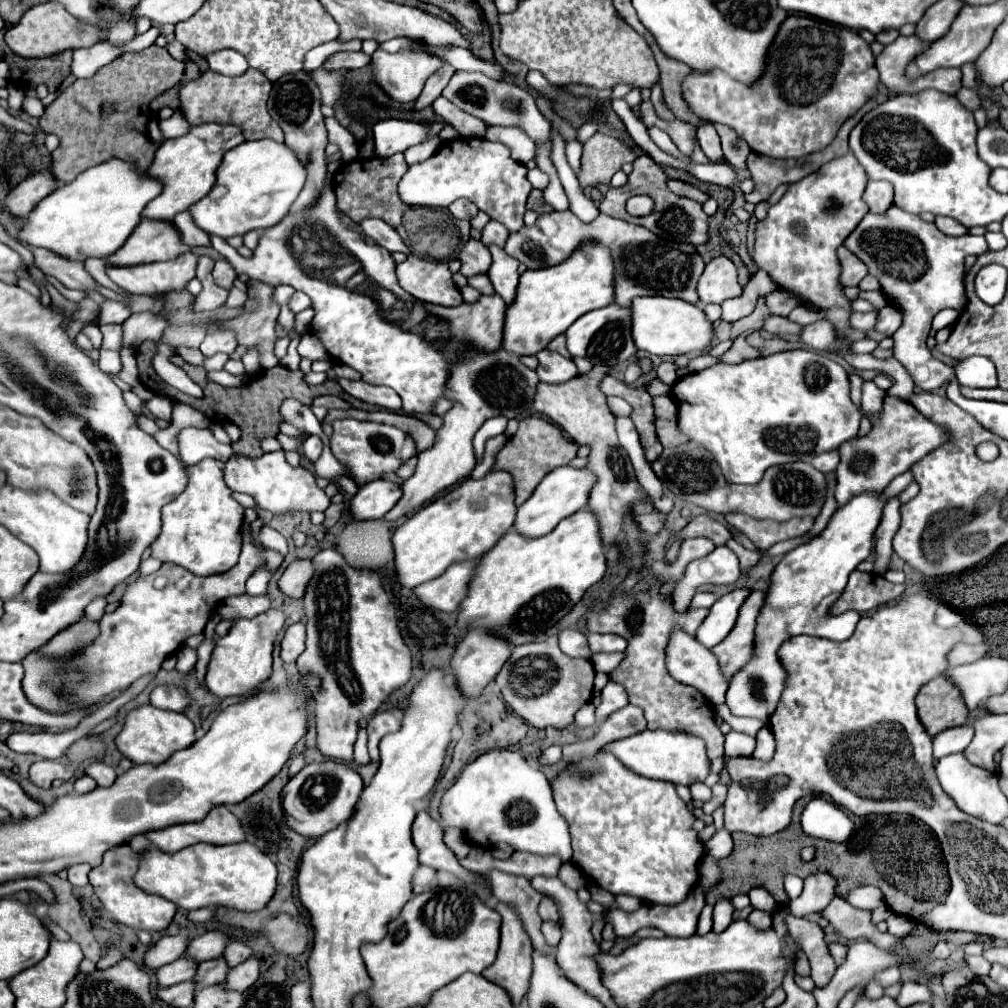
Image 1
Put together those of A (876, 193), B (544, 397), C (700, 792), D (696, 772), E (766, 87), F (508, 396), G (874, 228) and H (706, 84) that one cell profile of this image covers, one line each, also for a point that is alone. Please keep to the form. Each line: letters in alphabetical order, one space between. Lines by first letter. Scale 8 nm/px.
A
B
C
D
E H
F
G

